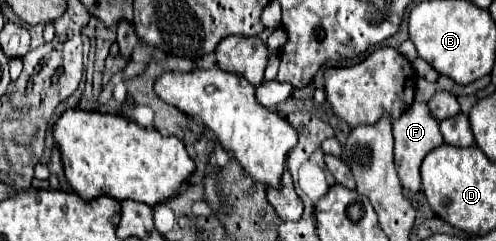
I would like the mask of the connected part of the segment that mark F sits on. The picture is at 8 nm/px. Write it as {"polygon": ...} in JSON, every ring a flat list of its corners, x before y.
{"polygon":[[413,102,395,122,393,122,393,136,395,136,395,166,397,166,397,174,401,180,401,186,411,190,411,192,419,192,421,190,421,162,425,158,427,152,431,152,433,148,443,144,443,136,439,130,439,122,437,118,431,114,429,104,427,102]]}

